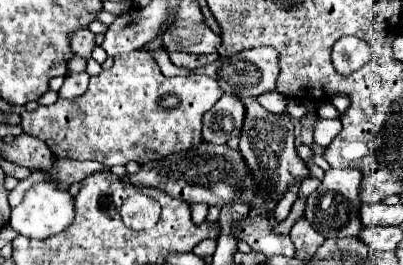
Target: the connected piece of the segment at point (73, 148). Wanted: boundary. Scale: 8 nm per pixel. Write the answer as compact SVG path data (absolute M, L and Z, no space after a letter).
M137 50L129 54L115 56L115 64L109 70L103 70L99 76L93 76L85 94L65 100L59 98L51 106L37 106L31 112L21 114L21 128L25 134L37 136L53 150L55 158L71 160L97 160L103 166L125 166L129 160L139 164L147 160L165 158L179 150L189 150L191 146L201 144L201 118L213 104L221 98L221 88L209 76L175 76L167 78L161 74L155 58L147 50Z

